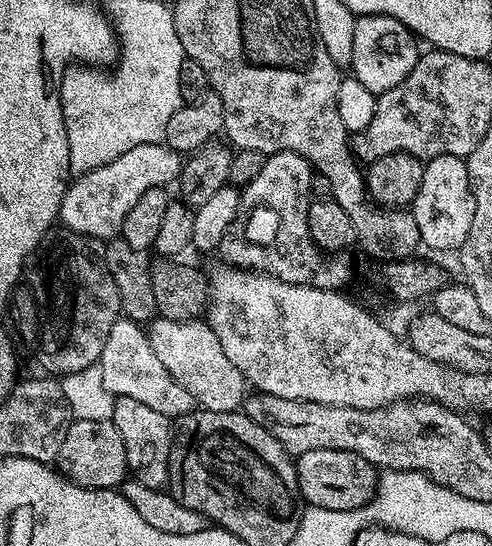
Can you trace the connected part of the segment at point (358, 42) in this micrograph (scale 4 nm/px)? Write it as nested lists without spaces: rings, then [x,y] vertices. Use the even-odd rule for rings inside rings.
[[[360,16],[356,19],[353,30],[353,58],[349,68],[353,70],[354,79],[365,86],[365,90],[381,93],[393,90],[397,82],[405,82],[409,70],[419,61],[421,48],[416,37],[411,35],[404,24],[397,18],[388,16]],[[416,44],[416,45],[415,45]]]

